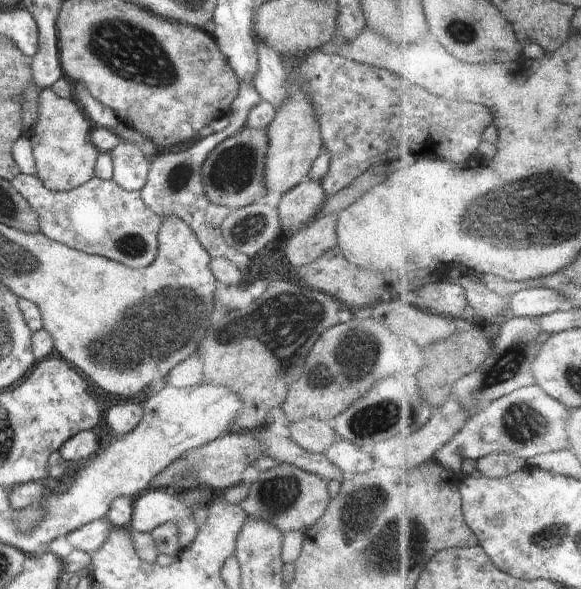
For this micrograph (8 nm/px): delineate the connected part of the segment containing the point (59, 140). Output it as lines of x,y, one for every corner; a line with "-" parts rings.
50,88
38,96
38,115
29,134
36,160
37,176
52,191
76,189
96,176
96,158
101,152
91,142
93,124
71,99
58,97

